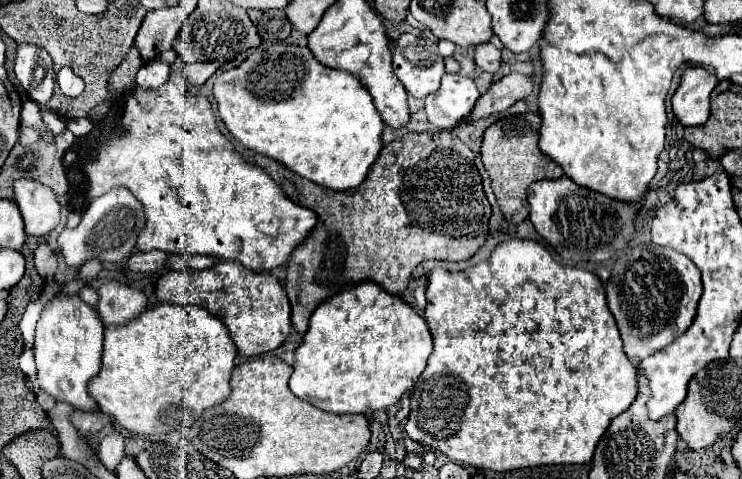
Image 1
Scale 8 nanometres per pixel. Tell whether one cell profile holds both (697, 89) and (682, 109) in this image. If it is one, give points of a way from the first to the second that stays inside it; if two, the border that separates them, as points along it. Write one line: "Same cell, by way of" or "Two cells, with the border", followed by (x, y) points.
Same cell, by way of (689, 100)

